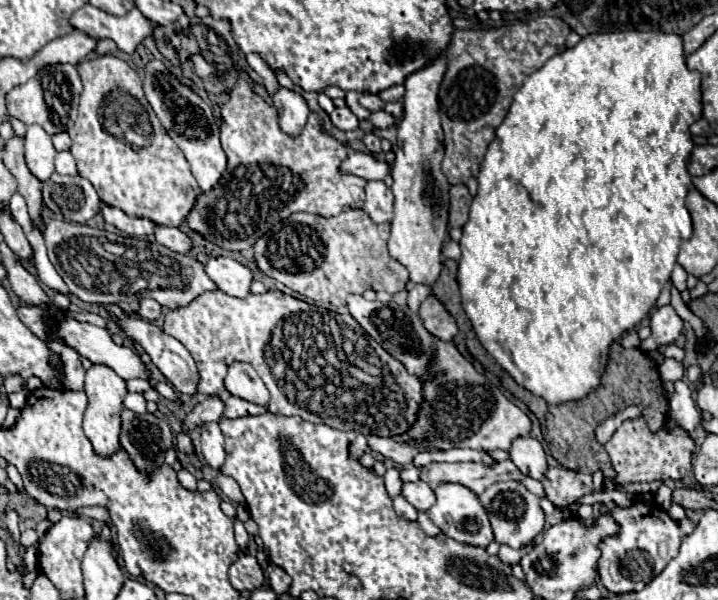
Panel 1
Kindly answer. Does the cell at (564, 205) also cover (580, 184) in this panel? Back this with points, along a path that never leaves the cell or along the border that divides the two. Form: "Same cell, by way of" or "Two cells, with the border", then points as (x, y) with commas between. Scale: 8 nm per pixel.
Same cell, by way of (568, 192)

